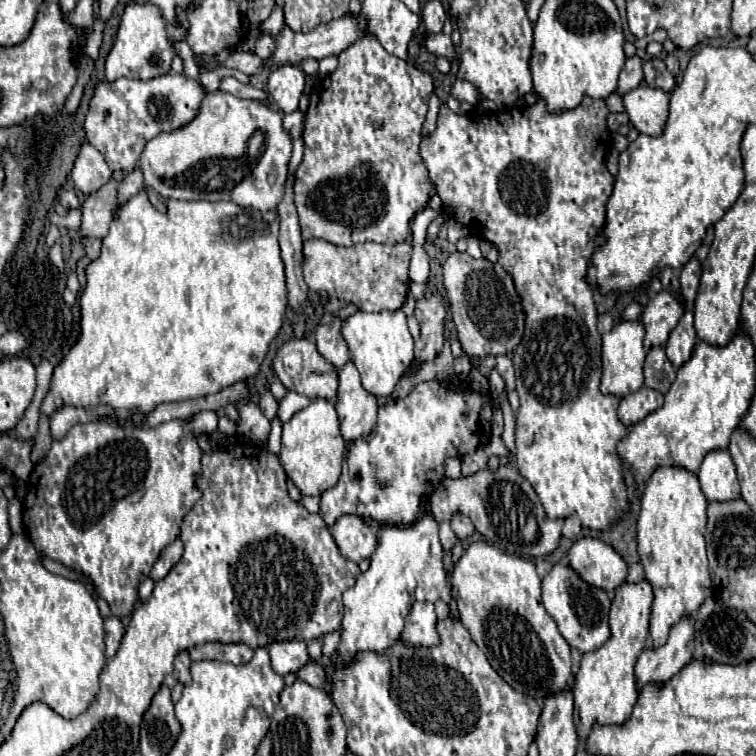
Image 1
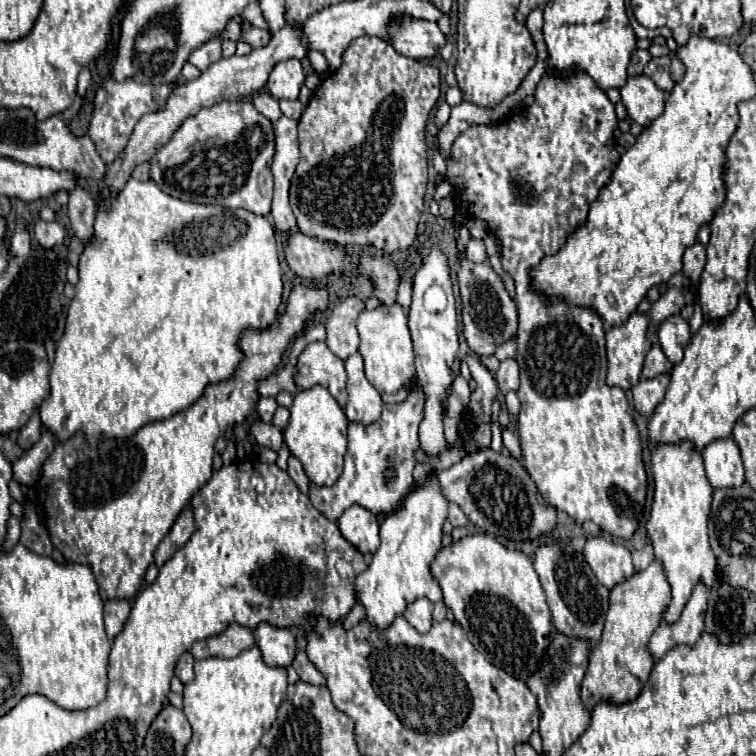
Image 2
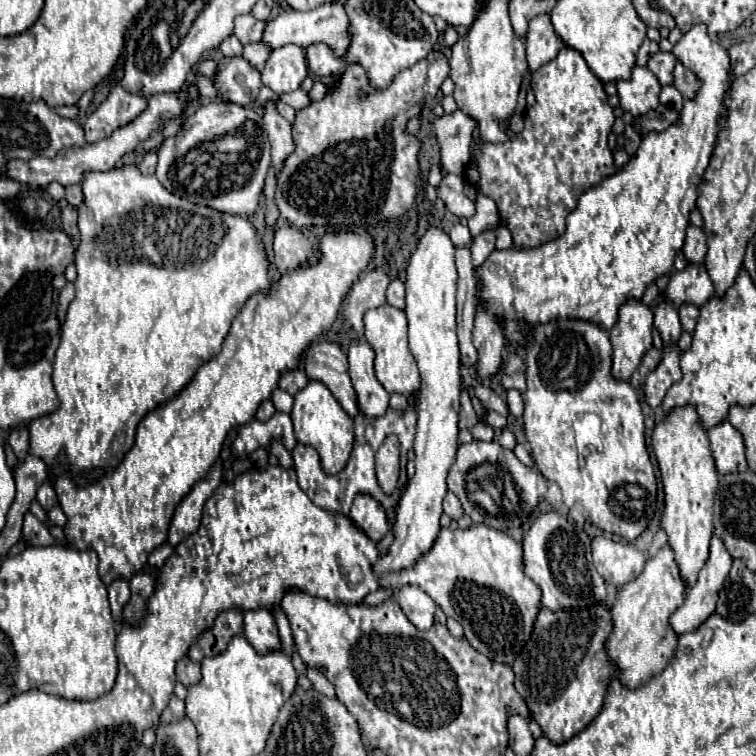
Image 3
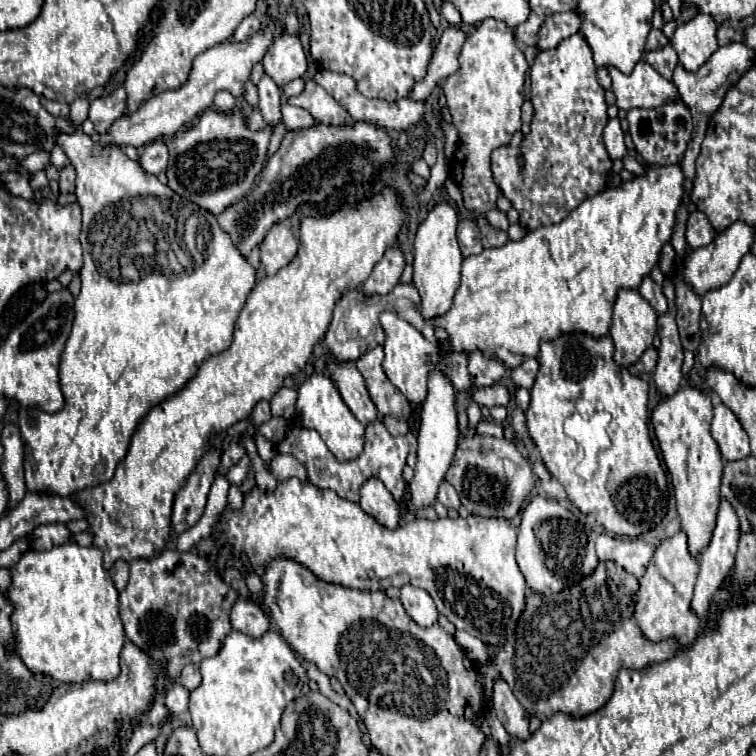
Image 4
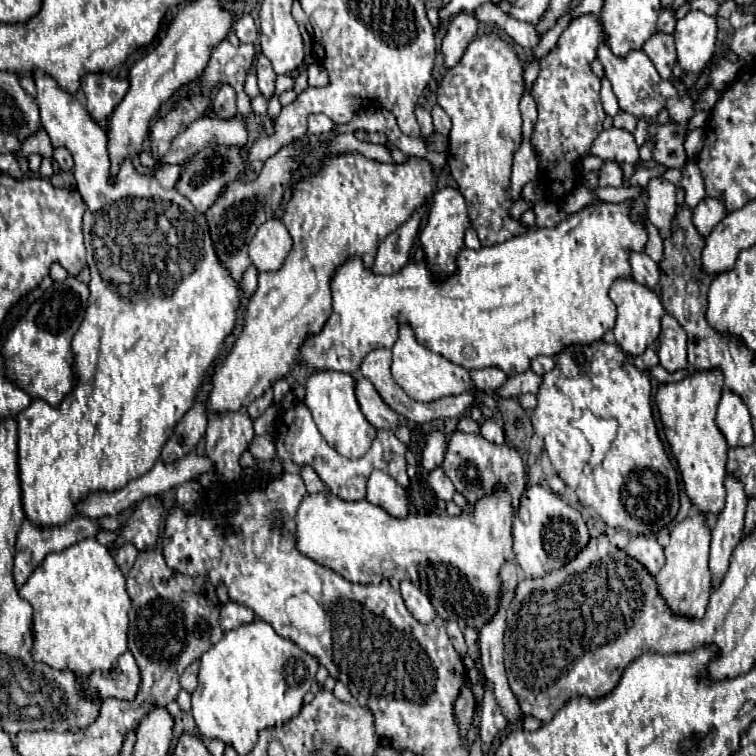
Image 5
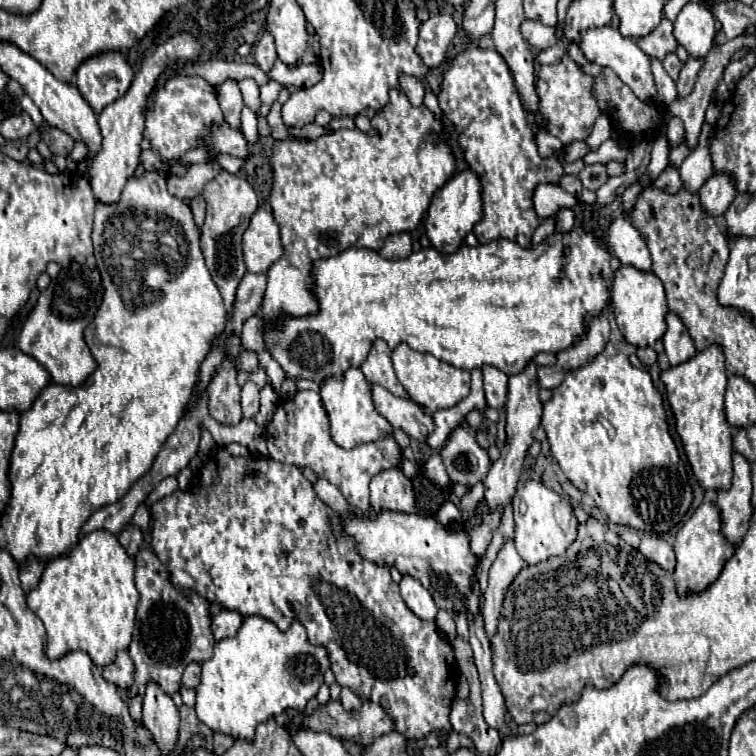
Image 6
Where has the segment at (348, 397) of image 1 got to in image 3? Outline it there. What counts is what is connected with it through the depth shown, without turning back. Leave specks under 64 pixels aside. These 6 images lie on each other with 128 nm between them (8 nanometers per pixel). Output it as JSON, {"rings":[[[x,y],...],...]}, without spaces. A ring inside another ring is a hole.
{"rings":[[[360,338],[358,342],[350,344],[348,348],[348,360],[350,360],[350,378],[354,384],[354,390],[358,394],[360,410],[366,416],[384,416],[388,410],[390,394],[384,390],[384,386],[376,380],[374,374],[374,352],[368,340]]]}

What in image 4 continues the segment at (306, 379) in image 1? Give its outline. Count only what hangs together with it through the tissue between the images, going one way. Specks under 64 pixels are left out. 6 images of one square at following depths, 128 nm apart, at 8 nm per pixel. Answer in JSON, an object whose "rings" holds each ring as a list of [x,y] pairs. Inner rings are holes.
{"rings":[[[330,362],[328,364],[328,374],[336,382],[336,386],[338,386],[344,402],[352,410],[352,414],[362,424],[370,424],[374,420],[378,420],[378,412],[376,412],[376,406],[374,406],[374,402],[368,394],[364,376],[358,372],[358,368],[354,364]]]}

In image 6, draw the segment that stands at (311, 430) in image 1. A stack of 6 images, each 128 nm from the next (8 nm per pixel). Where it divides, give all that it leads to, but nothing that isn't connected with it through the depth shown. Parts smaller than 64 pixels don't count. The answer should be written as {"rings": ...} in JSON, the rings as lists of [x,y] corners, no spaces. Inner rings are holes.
{"rings":[[[348,368],[346,374],[344,374],[344,380],[336,380],[336,378],[324,380],[320,384],[320,396],[322,396],[322,402],[324,402],[326,412],[330,416],[330,434],[332,434],[332,440],[338,446],[346,448],[346,450],[350,450],[350,448],[354,448],[358,444],[364,444],[364,442],[380,440],[380,438],[384,438],[384,436],[394,432],[390,422],[376,412],[374,402],[372,402],[370,384],[364,378],[360,368]],[[382,422],[386,422],[386,432],[384,432]]]}

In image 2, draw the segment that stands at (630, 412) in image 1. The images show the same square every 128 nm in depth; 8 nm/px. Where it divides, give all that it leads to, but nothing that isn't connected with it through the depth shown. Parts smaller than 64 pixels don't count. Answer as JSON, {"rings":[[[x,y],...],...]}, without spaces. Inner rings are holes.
{"rings":[[[670,374],[656,376],[656,380],[640,380],[640,382],[632,388],[634,408],[636,408],[640,414],[650,416],[650,414],[654,412],[654,408],[662,402],[668,382],[670,382]]]}

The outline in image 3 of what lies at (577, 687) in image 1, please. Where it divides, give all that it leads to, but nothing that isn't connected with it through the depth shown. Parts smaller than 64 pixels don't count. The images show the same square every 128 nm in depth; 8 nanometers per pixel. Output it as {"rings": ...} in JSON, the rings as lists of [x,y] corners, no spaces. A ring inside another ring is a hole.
{"rings":[[[664,546],[658,550],[656,556],[652,556],[642,574],[638,578],[634,578],[632,582],[624,584],[622,588],[618,588],[616,600],[612,604],[612,616],[614,616],[614,630],[606,642],[606,650],[610,654],[610,660],[620,668],[620,680],[624,686],[628,688],[638,688],[644,682],[648,682],[652,676],[656,676],[656,672],[662,672],[668,666],[668,660],[674,656],[676,644],[678,644],[678,634],[672,630],[670,626],[670,616],[680,608],[680,604],[684,604],[686,598],[686,584],[680,576],[680,570],[676,568],[676,560],[674,560],[674,552],[670,546]]]}

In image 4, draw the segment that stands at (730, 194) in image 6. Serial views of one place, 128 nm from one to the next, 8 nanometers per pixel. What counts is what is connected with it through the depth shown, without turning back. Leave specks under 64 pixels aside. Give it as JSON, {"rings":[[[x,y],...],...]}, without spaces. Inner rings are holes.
{"rings":[[[694,210],[688,218],[688,228],[686,228],[686,242],[690,248],[702,248],[710,244],[716,236],[716,230],[712,228],[708,216],[700,210]]]}

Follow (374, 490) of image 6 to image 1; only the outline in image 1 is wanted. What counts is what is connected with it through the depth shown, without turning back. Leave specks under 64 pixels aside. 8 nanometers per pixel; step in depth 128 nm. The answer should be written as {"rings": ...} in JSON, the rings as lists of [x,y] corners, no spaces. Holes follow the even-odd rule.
{"rings":[[[344,514],[332,526],[332,536],[340,552],[354,562],[370,558],[378,546],[378,534],[364,522],[362,516]]]}

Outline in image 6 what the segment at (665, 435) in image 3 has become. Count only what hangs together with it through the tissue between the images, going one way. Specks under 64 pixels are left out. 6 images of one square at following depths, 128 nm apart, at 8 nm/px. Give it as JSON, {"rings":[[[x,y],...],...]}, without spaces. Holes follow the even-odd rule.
{"rings":[[[718,344],[696,352],[690,360],[670,366],[662,372],[668,402],[676,418],[676,430],[682,438],[688,462],[696,480],[704,490],[728,490],[732,482],[732,426],[724,416],[724,392],[728,372],[724,366],[724,352]]]}

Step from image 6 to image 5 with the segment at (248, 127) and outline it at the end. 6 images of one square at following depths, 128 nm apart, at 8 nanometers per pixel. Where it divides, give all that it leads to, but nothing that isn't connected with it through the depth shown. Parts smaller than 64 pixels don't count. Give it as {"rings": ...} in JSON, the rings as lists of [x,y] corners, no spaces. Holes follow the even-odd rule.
{"rings":[[[228,40],[220,42],[218,48],[212,52],[210,62],[200,76],[200,88],[210,90],[210,86],[216,86],[220,82],[230,84],[236,94],[238,94],[238,114],[240,118],[248,118],[252,108],[250,108],[250,98],[246,96],[242,84],[246,78],[248,68],[254,62],[254,46],[252,44],[240,44],[234,48]]]}

